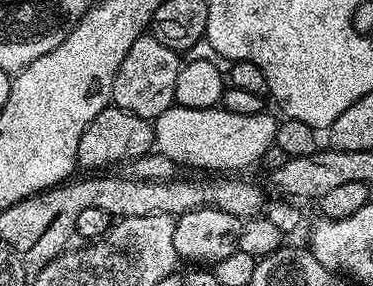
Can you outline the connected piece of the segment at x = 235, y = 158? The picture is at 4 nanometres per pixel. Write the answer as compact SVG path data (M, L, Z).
M177 105L169 107L159 119L153 120L154 141L157 150L174 160L175 164L187 163L190 167L203 167L206 173L242 173L245 167L250 167L261 160L264 149L274 146L274 134L279 120L273 119L269 113L261 115L245 115L232 113L221 106L212 109L184 109Z

